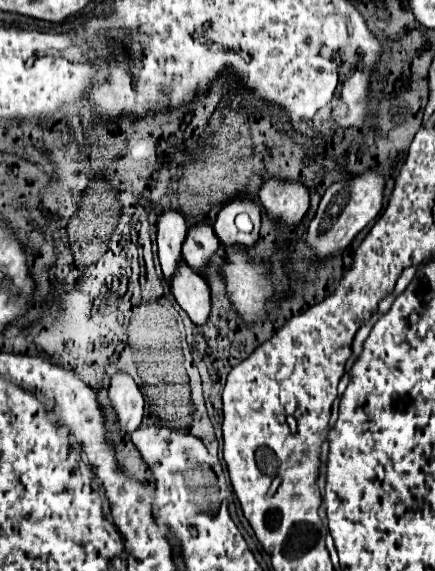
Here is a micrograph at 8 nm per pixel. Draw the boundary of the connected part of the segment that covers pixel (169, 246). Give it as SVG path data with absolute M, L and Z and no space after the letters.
M164 212L158 220L158 258L164 272L164 280L170 284L176 268L182 262L182 244L186 236L186 220L180 212Z

